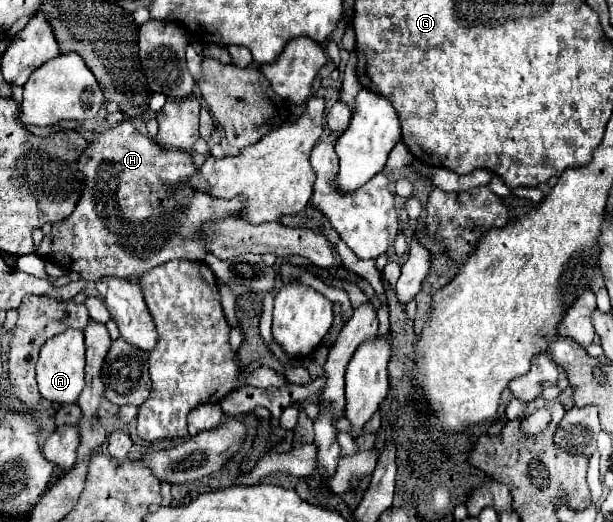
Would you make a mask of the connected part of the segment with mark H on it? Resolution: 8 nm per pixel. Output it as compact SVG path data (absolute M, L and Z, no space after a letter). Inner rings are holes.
M120 122L112 128L108 128L106 132L100 132L98 136L94 134L92 136L92 144L90 148L82 154L82 158L78 160L80 164L80 170L84 172L86 176L86 188L82 192L82 198L76 206L76 210L72 212L70 218L58 222L52 226L52 232L50 236L46 236L38 248L38 254L46 260L46 262L54 262L58 266L62 266L64 270L74 270L78 272L84 280L90 280L90 282L96 282L104 276L116 276L116 278L128 278L128 276L136 276L140 278L144 272L148 272L150 268L156 268L158 264L164 264L168 260L202 260L206 256L206 250L204 250L204 240L200 238L200 224L206 222L206 220L222 220L226 216L238 216L240 208L242 208L242 200L236 198L236 200L216 200L212 198L210 194L206 192L196 192L192 190L190 186L180 186L180 182L184 178L190 178L192 174L196 174L196 168L194 168L194 162L192 162L192 156L190 154L184 154L180 150L166 150L166 148L160 148L156 142L152 142L148 136L140 134L132 122Z

